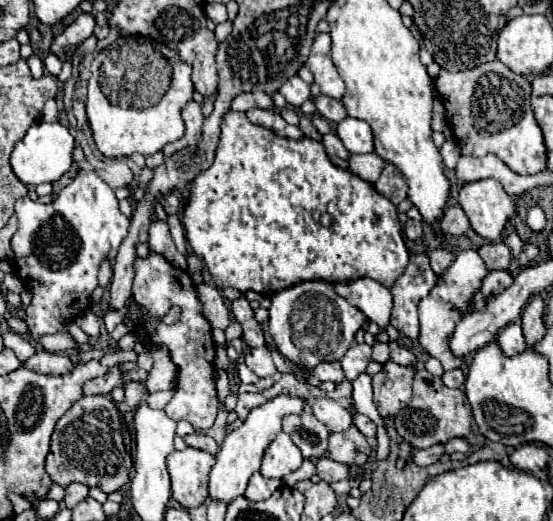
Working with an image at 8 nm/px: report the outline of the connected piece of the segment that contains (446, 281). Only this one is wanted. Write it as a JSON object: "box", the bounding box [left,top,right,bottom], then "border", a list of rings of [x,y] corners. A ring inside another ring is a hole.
{"box":[419,250,487,370],"border":[[[465,250],[455,256],[451,266],[439,276],[435,288],[419,302],[419,322],[421,322],[421,332],[419,332],[419,344],[433,356],[437,358],[445,370],[455,370],[463,366],[463,358],[457,358],[451,354],[447,348],[447,340],[451,338],[451,332],[455,330],[455,324],[463,318],[463,312],[469,308],[471,296],[479,290],[481,280],[487,276],[485,262],[477,254],[477,250]]]}

